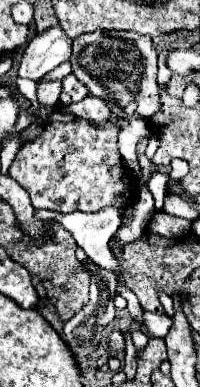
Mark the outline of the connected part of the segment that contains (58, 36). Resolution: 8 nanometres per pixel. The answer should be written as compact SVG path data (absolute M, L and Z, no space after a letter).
M52 26L44 32L34 34L22 54L18 76L40 80L58 64L70 60L72 43L73 40L62 32L60 26Z

